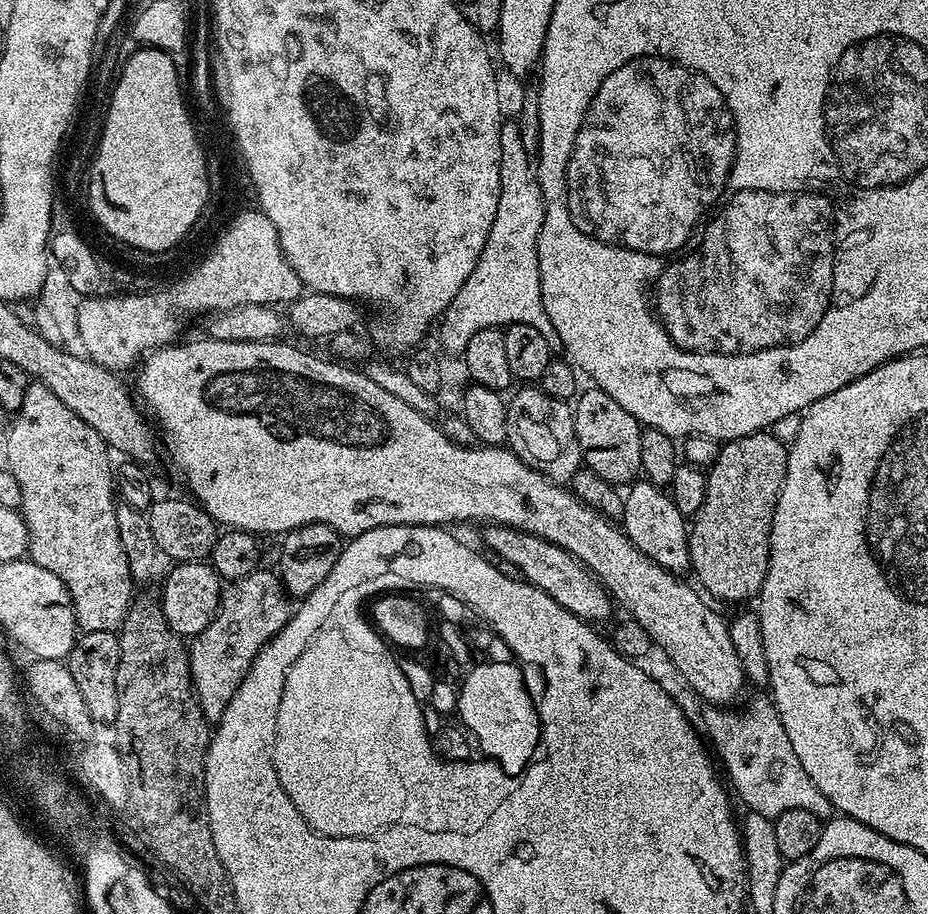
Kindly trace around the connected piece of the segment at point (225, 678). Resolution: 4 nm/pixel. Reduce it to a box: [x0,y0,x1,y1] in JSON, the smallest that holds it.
[188,570,294,722]

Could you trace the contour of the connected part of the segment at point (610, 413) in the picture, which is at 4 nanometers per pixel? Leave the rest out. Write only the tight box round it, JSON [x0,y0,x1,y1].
[574,386,642,486]

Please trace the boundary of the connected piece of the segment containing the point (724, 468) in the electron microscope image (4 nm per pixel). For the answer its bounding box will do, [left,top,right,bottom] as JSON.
[688,430,788,599]

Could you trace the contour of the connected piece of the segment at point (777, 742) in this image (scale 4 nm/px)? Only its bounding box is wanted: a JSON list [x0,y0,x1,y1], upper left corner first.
[702,697,834,820]

